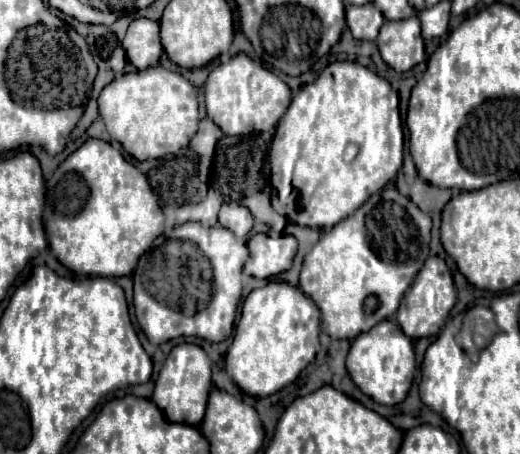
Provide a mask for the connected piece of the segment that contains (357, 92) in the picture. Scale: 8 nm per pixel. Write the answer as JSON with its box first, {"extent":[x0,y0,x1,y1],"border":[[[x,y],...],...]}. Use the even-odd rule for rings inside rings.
{"extent":[268,63,404,229],"border":[[[331,63],[317,81],[305,85],[293,97],[287,117],[301,117],[305,123],[279,119],[268,153],[271,204],[299,225],[331,229],[395,179],[402,167],[404,136],[398,93],[359,63]],[[349,143],[359,145],[359,153],[347,163],[343,153]],[[295,201],[299,201],[299,211]]]}

